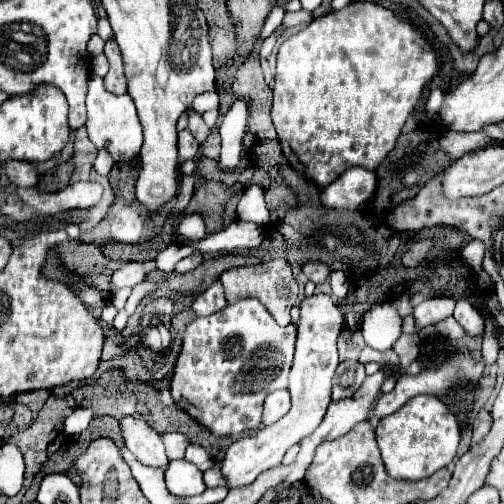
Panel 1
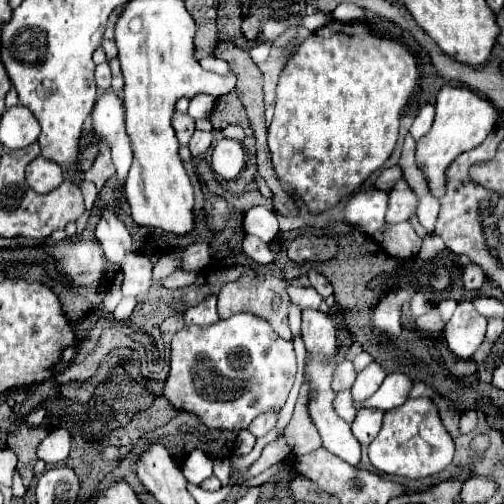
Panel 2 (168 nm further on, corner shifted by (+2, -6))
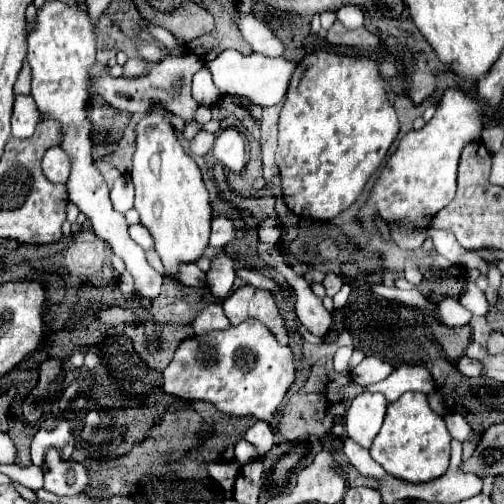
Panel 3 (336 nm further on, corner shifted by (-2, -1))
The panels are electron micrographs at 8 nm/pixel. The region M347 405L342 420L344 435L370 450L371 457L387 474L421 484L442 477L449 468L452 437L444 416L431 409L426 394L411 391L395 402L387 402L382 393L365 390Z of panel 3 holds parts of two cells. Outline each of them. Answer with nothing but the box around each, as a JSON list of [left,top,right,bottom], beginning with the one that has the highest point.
[[342,391,388,450],[370,391,451,484]]

